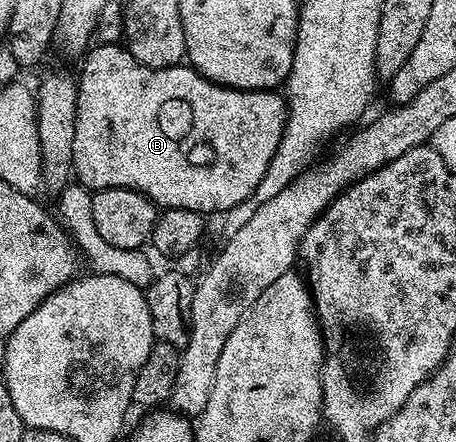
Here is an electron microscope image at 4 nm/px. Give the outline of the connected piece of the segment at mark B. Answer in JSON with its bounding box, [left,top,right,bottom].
[72,42,288,213]

